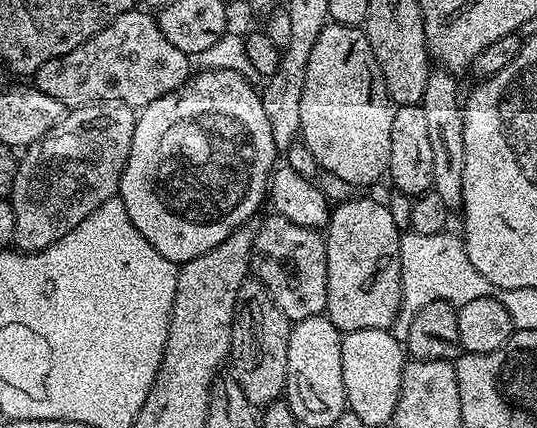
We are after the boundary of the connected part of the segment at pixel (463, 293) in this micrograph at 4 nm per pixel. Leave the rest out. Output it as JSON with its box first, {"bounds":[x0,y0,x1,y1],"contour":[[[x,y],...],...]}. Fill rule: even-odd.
{"bounds":[401,232,485,316],"contour":[[[414,232],[401,235],[401,314],[416,316],[420,310],[432,302],[446,301],[464,304],[485,297],[481,290],[481,282],[477,282],[480,274],[465,266],[469,253],[465,251],[462,239],[452,232],[423,236]]]}

